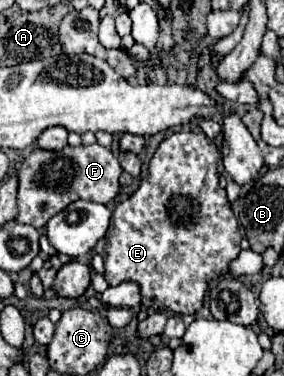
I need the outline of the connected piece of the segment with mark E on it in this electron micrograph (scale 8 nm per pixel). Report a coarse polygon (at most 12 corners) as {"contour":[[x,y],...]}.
{"contour":[[180,130],[106,232],[110,286],[202,308],[240,254],[220,150]]}

